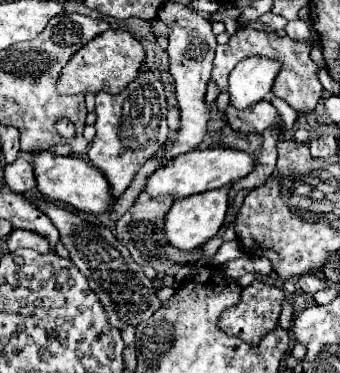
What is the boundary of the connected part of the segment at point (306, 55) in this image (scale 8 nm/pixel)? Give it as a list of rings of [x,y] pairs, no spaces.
[[[238,28],[238,32],[228,40],[228,44],[216,48],[216,58],[214,58],[214,70],[212,70],[212,82],[220,90],[228,88],[228,74],[232,68],[246,56],[266,56],[276,62],[280,62],[280,72],[274,80],[274,94],[282,100],[286,100],[298,114],[310,114],[314,112],[318,100],[322,98],[322,84],[318,82],[318,66],[310,60],[310,44],[306,42],[296,42],[288,36],[278,36],[276,32],[262,32],[256,28]]]

